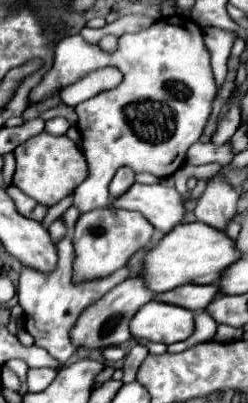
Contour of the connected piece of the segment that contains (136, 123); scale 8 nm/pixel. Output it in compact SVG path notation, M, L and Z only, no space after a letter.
M171 16L157 20L151 28L139 34L125 34L119 38L119 50L113 54L103 52L99 46L93 46L85 42L81 36L67 36L63 38L55 48L55 66L45 74L39 86L31 90L31 104L41 102L41 90L61 90L65 86L71 86L85 74L115 66L121 70L123 80L119 86L105 90L97 96L93 96L89 102L81 102L77 106L79 114L79 132L83 136L83 154L89 164L87 178L75 188L73 206L77 206L81 212L89 212L95 208L105 208L109 202L107 186L119 166L131 166L135 172L151 172L157 178L169 178L183 166L187 158L187 148L195 144L207 124L207 118L211 114L211 102L217 94L217 84L211 72L209 64L209 52L203 44L201 28L187 16Z

